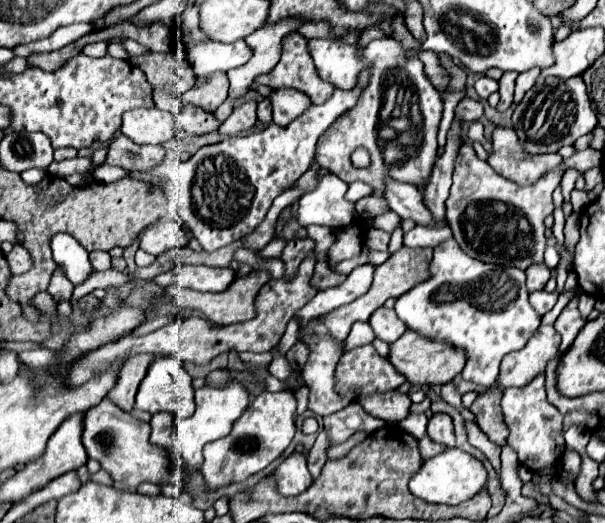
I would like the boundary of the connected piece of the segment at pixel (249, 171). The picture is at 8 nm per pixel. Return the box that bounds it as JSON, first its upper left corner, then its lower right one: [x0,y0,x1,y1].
[168,68,370,252]

